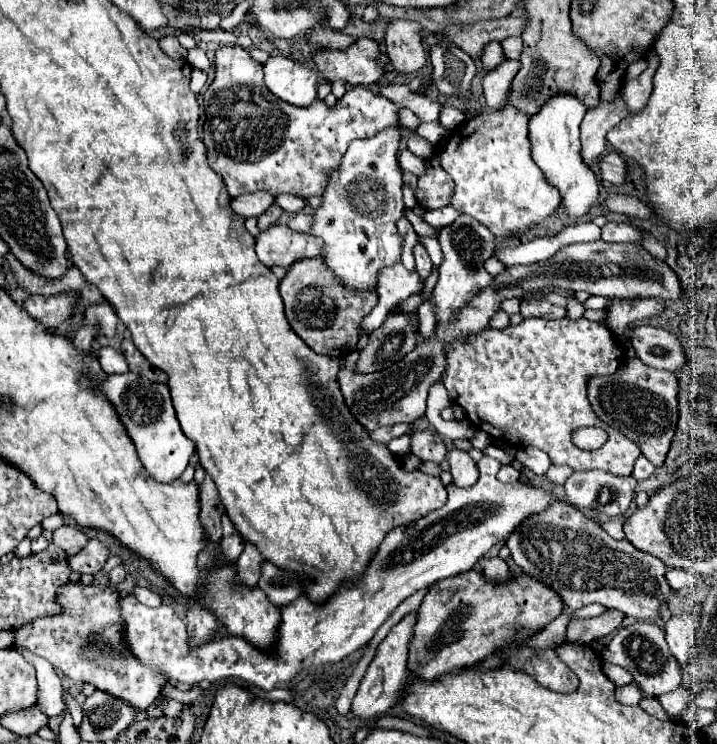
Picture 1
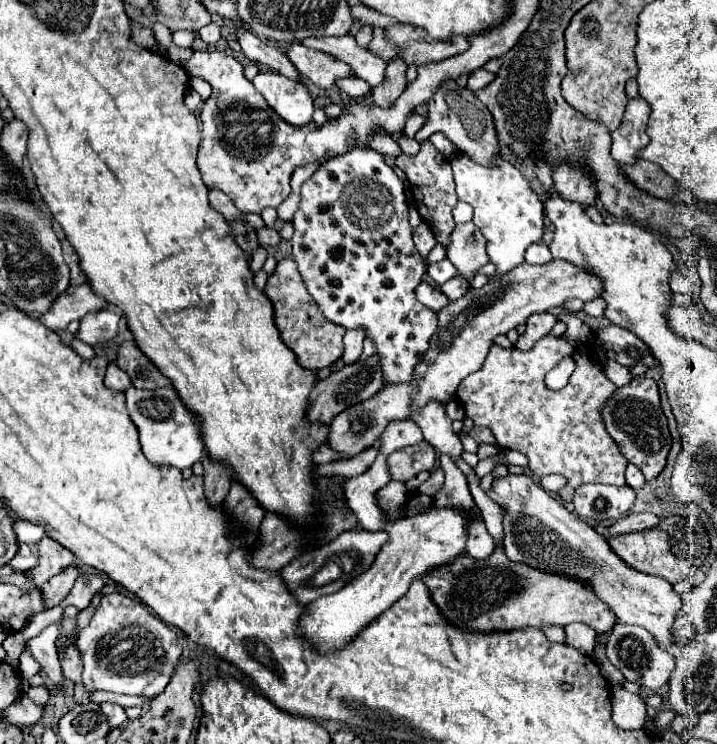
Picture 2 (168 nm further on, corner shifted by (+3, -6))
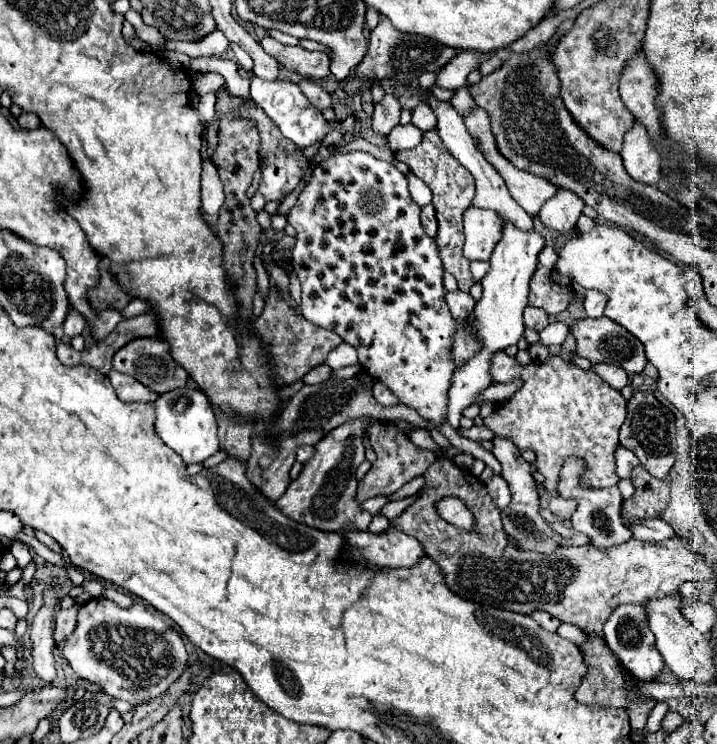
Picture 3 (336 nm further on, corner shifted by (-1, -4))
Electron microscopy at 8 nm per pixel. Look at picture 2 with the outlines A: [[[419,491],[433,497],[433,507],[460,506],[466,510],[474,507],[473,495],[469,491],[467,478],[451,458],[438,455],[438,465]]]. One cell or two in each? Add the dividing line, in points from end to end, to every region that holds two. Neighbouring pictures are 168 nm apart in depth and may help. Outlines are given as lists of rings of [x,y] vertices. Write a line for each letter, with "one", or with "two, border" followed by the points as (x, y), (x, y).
A: two, border (438, 464), (443, 473), (443, 482), (431, 496)

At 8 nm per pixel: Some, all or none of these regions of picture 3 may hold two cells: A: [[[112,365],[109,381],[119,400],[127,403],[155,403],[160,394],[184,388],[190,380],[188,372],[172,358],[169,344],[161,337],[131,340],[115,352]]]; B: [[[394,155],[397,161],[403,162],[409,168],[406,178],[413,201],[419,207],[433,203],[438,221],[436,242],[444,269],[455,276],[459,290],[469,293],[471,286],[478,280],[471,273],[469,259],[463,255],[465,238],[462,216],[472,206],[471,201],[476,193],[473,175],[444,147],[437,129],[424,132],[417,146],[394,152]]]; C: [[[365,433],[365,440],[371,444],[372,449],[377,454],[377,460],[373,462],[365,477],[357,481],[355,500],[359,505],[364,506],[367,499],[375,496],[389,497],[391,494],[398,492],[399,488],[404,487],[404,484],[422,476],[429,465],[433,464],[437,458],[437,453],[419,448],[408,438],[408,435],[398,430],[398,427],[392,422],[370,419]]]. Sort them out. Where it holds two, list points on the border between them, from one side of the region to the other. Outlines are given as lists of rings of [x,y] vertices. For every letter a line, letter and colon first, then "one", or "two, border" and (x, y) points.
A: two, border (112, 370), (115, 369), (131, 375), (159, 395)
B: two, border (410, 171), (428, 187), (432, 202)
C: one

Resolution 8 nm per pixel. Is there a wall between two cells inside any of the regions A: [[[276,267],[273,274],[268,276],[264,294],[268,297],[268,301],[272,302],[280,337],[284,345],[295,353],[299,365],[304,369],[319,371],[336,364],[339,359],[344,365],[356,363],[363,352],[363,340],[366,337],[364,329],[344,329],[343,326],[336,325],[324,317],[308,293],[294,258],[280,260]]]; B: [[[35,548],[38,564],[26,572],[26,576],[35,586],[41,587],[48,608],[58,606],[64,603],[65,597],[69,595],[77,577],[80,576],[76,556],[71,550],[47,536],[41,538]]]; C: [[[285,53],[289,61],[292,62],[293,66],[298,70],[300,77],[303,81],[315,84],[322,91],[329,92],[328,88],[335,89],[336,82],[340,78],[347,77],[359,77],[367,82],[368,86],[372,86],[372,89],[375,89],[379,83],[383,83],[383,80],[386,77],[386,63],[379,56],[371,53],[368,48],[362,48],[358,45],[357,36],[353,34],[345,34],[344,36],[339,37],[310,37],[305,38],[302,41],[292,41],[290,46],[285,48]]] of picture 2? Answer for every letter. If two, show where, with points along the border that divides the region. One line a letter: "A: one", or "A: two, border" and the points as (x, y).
A: two, border (346, 329), (343, 334), (343, 350), (340, 359)
B: two, border (75, 564), (68, 565), (47, 579), (41, 586)
C: two, border (301, 42), (308, 47), (319, 49), (341, 59), (353, 70), (356, 76)

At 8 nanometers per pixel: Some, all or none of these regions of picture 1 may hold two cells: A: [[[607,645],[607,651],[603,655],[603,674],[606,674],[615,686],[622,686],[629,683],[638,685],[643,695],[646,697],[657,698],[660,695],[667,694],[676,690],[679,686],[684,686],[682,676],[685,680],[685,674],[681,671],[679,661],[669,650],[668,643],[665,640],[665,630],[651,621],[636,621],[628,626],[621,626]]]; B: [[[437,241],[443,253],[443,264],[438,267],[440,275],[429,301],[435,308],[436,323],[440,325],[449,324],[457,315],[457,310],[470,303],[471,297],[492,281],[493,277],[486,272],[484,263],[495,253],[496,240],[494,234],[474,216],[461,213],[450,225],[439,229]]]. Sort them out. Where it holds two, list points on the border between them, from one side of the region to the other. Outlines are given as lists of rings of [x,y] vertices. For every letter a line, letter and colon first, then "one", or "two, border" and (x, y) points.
A: two, border (603, 661), (606, 660), (623, 667), (632, 677), (633, 682)
B: one

